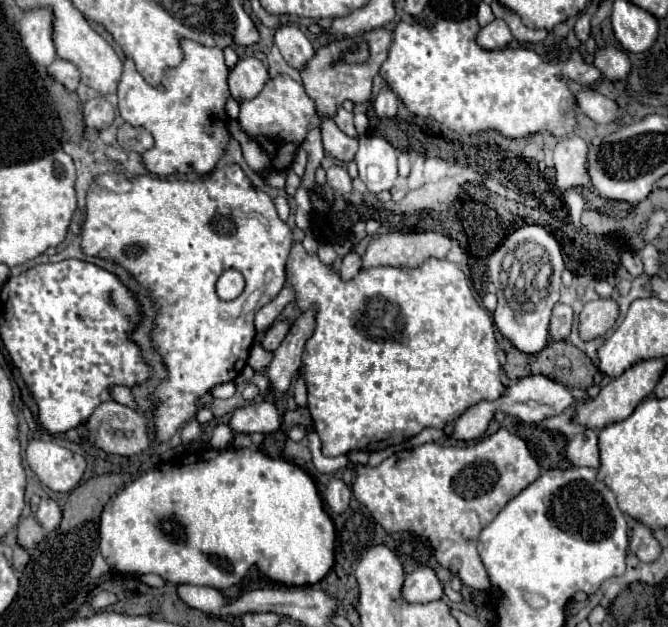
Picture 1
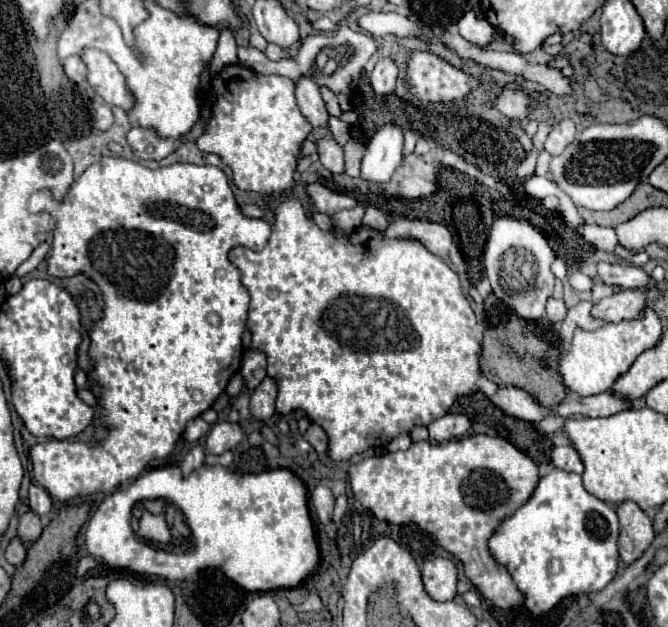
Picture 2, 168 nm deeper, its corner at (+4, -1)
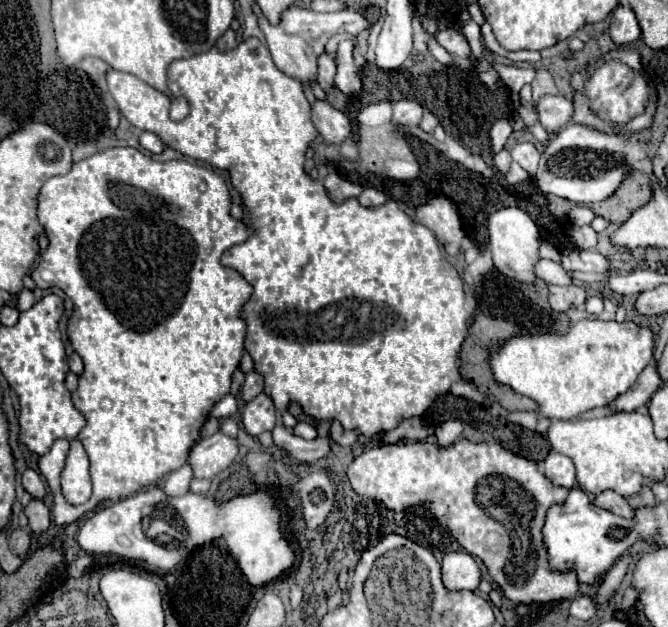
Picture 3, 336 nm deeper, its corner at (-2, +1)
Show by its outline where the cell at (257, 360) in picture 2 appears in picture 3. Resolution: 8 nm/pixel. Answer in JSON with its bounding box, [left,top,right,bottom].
[242,370,264,402]

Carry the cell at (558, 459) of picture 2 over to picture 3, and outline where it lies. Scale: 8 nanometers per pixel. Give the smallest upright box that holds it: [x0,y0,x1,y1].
[544,452,576,488]

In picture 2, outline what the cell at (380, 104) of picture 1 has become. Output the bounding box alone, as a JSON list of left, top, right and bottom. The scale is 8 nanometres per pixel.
[370,56,398,96]

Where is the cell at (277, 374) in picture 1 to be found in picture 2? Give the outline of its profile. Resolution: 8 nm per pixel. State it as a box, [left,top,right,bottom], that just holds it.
[250,378,276,426]

